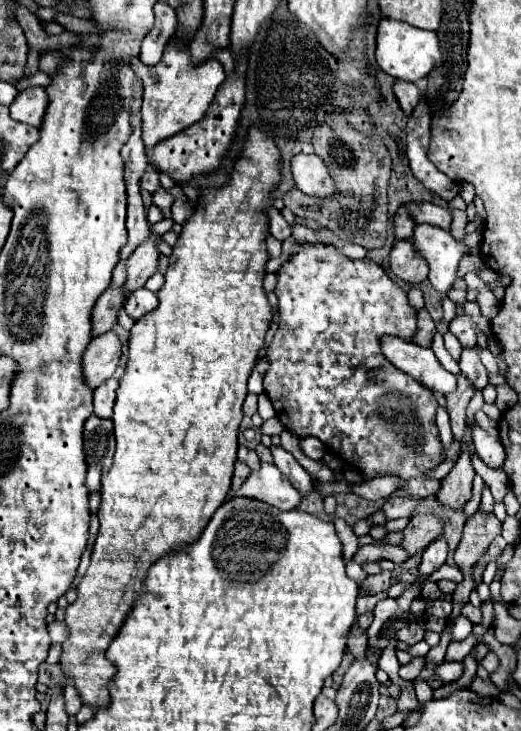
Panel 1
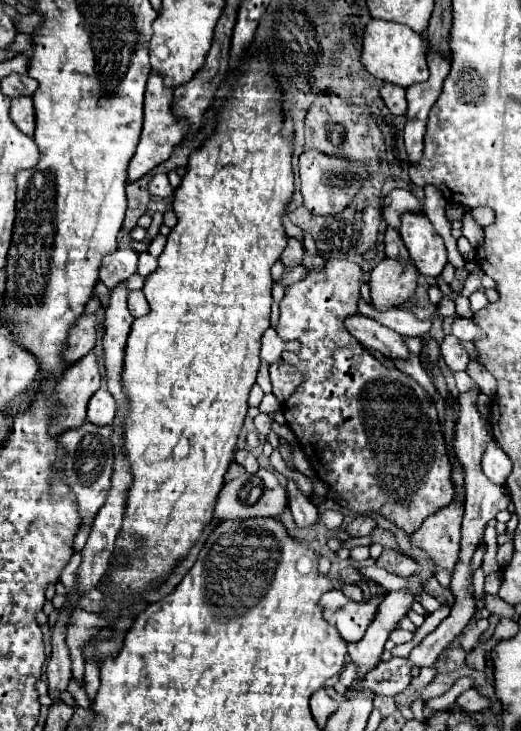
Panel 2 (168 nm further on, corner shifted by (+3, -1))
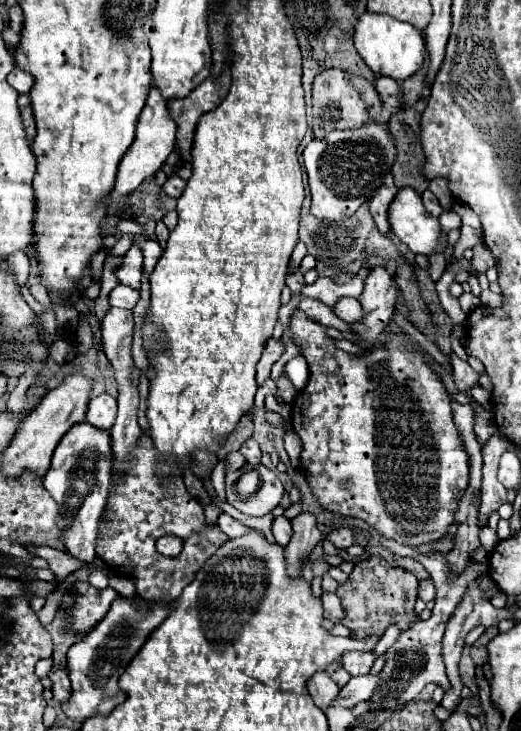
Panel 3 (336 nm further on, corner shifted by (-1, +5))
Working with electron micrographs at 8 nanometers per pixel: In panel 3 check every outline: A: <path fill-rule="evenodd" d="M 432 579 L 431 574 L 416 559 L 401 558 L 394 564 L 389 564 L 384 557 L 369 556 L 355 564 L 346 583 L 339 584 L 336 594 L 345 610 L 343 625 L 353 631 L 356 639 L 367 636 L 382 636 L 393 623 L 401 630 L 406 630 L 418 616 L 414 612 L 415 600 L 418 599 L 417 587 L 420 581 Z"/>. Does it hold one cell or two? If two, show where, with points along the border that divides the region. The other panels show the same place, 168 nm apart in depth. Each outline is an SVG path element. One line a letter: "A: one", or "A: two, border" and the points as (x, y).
A: two, border (394, 563), (405, 567), (419, 581)

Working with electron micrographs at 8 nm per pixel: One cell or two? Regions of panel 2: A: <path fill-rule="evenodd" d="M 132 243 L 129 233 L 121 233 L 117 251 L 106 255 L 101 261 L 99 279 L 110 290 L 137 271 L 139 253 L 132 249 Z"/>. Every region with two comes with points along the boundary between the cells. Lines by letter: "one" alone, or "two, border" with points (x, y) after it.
A: one

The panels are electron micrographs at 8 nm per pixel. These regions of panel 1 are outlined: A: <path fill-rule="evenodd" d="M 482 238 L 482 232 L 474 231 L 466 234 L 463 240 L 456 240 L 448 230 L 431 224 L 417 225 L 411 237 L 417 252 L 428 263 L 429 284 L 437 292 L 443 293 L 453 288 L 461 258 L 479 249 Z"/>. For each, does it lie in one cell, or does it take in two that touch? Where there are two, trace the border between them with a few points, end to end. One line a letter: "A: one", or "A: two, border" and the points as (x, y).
A: one

